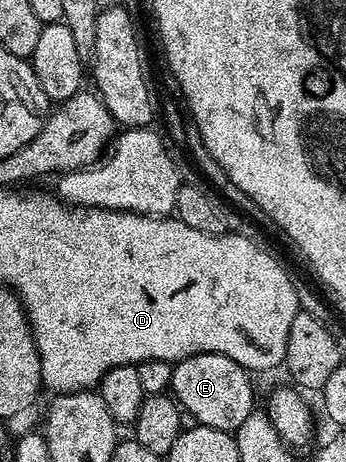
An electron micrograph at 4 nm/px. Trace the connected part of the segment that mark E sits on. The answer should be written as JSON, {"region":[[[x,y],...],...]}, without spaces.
{"region":[[[201,353],[200,355],[192,355],[174,365],[169,392],[174,400],[182,406],[183,410],[196,415],[199,425],[207,425],[225,433],[234,433],[240,427],[240,423],[244,423],[244,419],[248,419],[248,415],[255,412],[256,409],[256,405],[254,405],[254,385],[250,382],[250,377],[251,374],[245,367],[232,359],[228,359],[228,355]]]}

